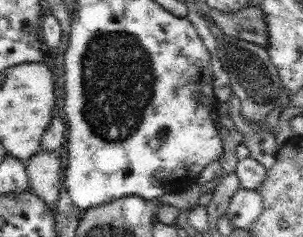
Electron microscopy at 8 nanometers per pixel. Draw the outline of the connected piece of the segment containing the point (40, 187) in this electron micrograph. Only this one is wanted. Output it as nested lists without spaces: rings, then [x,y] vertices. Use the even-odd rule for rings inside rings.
[[[41,150],[29,158],[26,171],[30,188],[41,198],[49,208],[59,202],[59,195],[64,190],[59,183],[61,176],[61,159],[59,153],[53,150]]]

